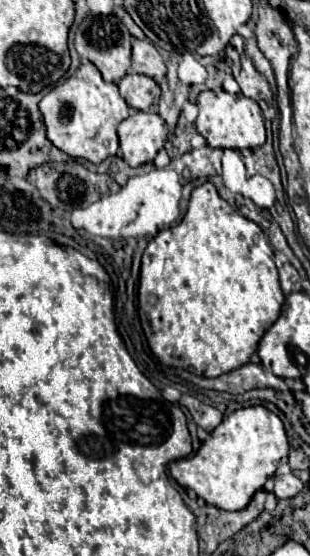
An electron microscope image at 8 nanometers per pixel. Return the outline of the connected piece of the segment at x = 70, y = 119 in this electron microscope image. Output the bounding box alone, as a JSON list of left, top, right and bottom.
[39,61,129,165]

